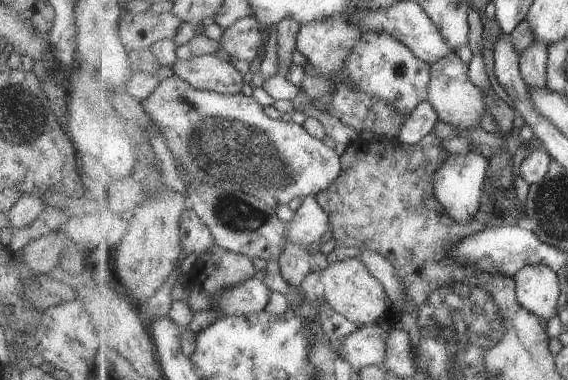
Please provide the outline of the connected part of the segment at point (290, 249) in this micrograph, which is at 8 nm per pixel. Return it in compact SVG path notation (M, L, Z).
M288 239L285 251L278 261L280 275L284 281L294 286L301 285L305 281L305 277L311 273L311 257L313 254L307 247Z

